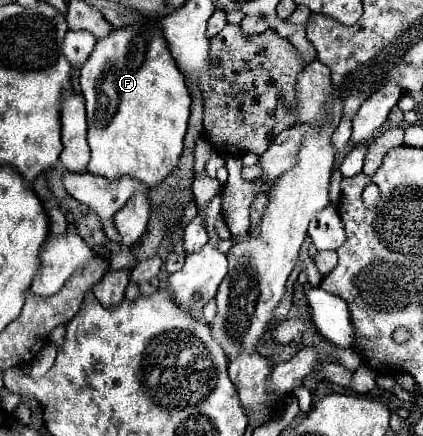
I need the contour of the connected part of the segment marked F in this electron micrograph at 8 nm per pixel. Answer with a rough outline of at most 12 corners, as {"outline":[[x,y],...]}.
{"outline":[[158,23],[80,71],[88,171],[154,187],[192,103]]}

